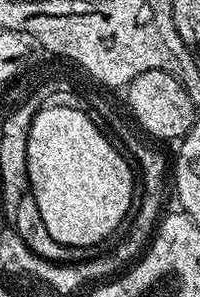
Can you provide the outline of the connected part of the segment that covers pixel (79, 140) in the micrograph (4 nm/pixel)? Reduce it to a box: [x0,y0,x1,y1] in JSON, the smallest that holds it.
[26,105,134,247]

